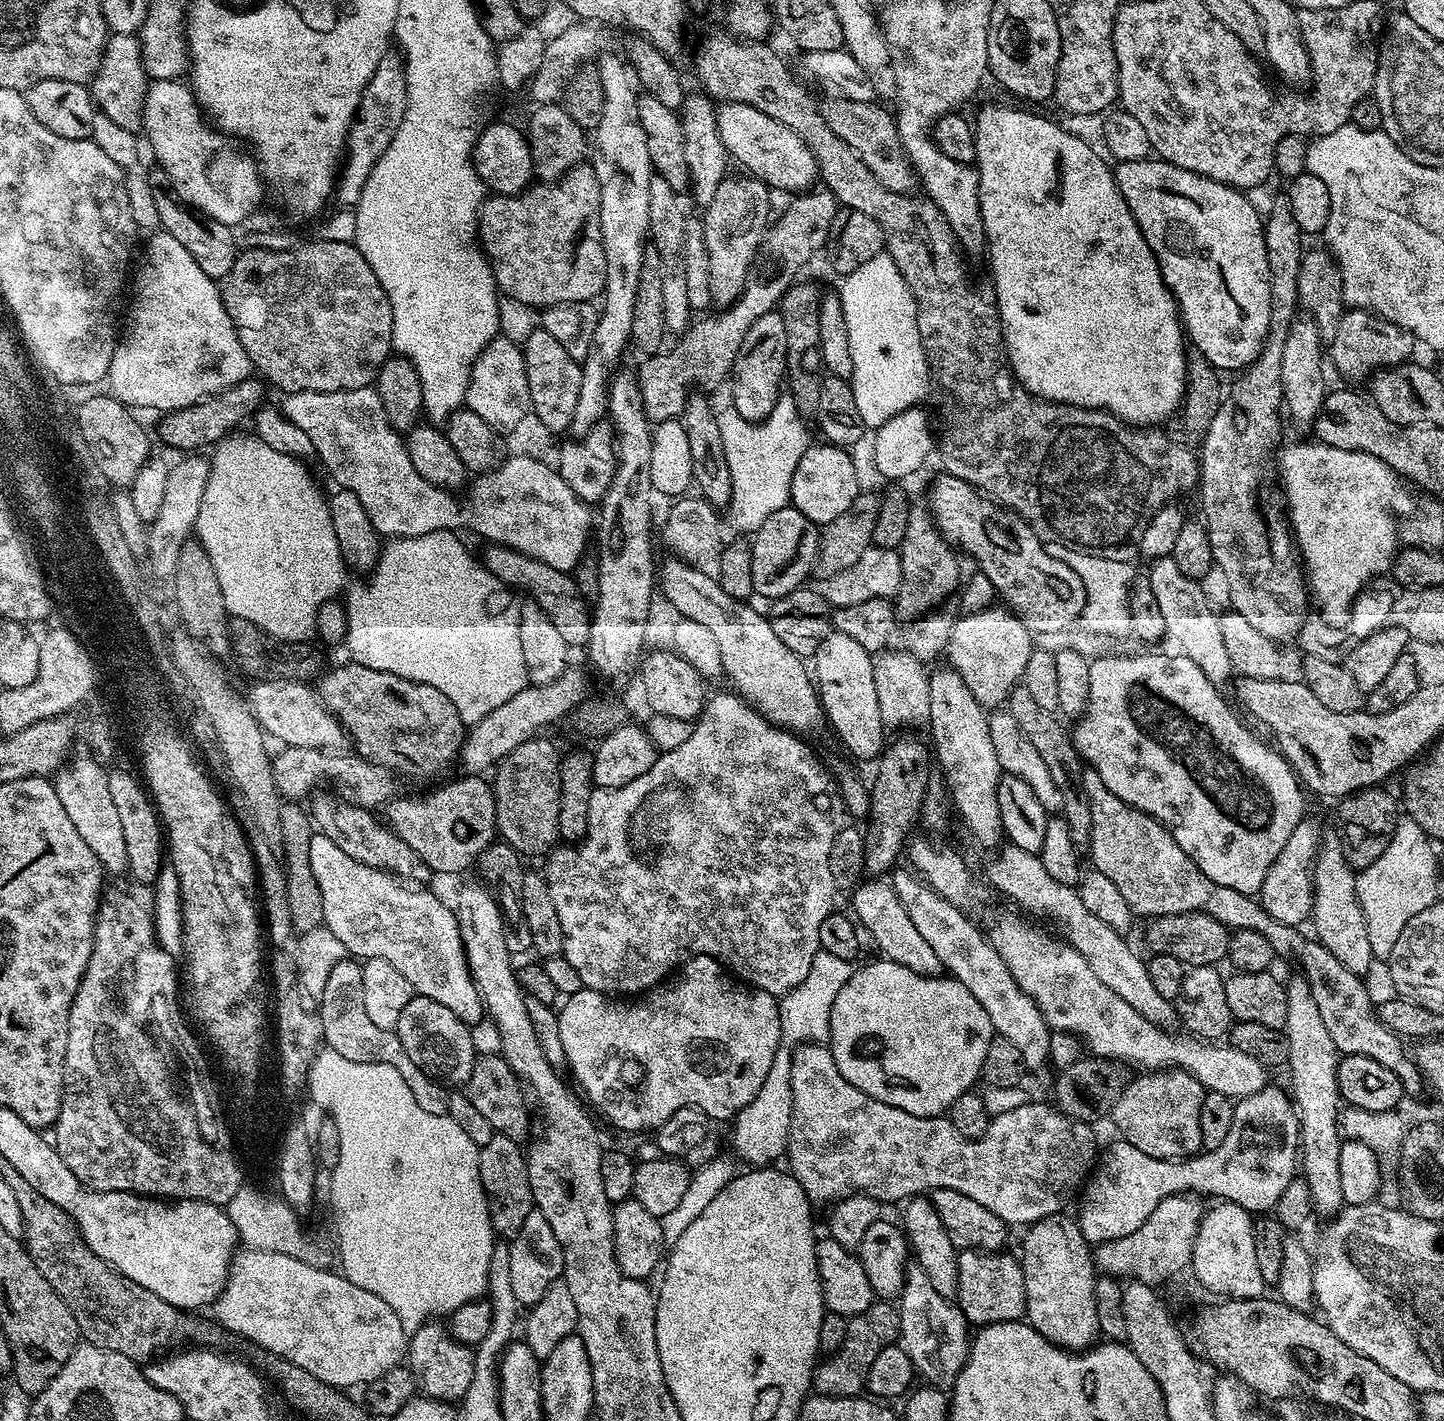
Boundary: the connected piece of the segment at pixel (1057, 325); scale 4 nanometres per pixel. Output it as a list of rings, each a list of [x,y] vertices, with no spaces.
[[[988,104],[988,105],[986,105],[986,106],[985,106],[985,108],[984,108],[984,109],[982,109],[982,110],[981,110],[981,112],[980,112],[980,113],[978,113],[978,114],[977,114],[977,116],[976,116],[976,120],[975,120],[975,116],[974,116],[974,127],[975,127],[975,130],[976,130],[976,162],[975,162],[975,165],[974,165],[974,167],[975,167],[975,169],[976,169],[976,171],[977,171],[977,172],[979,172],[979,174],[980,174],[980,185],[979,185],[979,186],[978,186],[978,198],[979,198],[979,199],[980,199],[980,213],[981,213],[981,214],[982,214],[982,222],[983,222],[983,223],[984,223],[984,239],[985,239],[985,241],[986,241],[986,261],[987,261],[987,260],[988,260],[988,264],[989,264],[989,266],[990,266],[990,267],[992,267],[992,281],[990,281],[990,284],[991,284],[991,287],[992,287],[992,288],[993,288],[993,289],[994,289],[994,295],[995,295],[995,297],[996,297],[996,305],[997,305],[997,306],[998,306],[998,310],[999,310],[999,311],[1000,311],[1000,325],[1001,325],[1001,326],[1002,326],[1002,334],[1003,334],[1003,335],[1004,335],[1004,349],[1005,349],[1005,350],[1006,350],[1006,354],[1007,354],[1007,355],[1008,355],[1008,364],[1009,364],[1009,365],[1010,365],[1010,367],[1012,367],[1012,373],[1014,373],[1014,374],[1015,374],[1015,375],[1016,375],[1016,380],[1017,380],[1017,381],[1018,381],[1018,382],[1019,382],[1019,384],[1021,384],[1021,386],[1022,386],[1022,387],[1023,387],[1023,388],[1024,388],[1024,389],[1025,389],[1025,390],[1026,390],[1026,391],[1028,391],[1028,392],[1030,392],[1030,393],[1032,393],[1032,395],[1033,395],[1033,396],[1038,396],[1038,397],[1040,397],[1040,399],[1041,399],[1041,400],[1052,400],[1052,401],[1054,401],[1054,402],[1055,402],[1055,404],[1073,404],[1073,405],[1074,405],[1074,406],[1078,406],[1078,407],[1079,407],[1079,408],[1100,408],[1100,409],[1102,409],[1102,410],[1103,410],[1103,412],[1109,412],[1109,414],[1111,414],[1111,415],[1112,415],[1112,416],[1117,416],[1117,417],[1118,417],[1118,419],[1119,419],[1119,420],[1120,420],[1120,421],[1121,421],[1121,422],[1123,422],[1123,423],[1124,423],[1124,424],[1125,424],[1125,425],[1128,425],[1128,426],[1160,426],[1160,425],[1163,425],[1163,424],[1160,424],[1160,423],[1162,423],[1162,422],[1163,422],[1163,420],[1165,420],[1165,422],[1168,422],[1168,421],[1171,421],[1171,420],[1172,420],[1172,419],[1173,419],[1173,417],[1175,417],[1175,416],[1176,416],[1176,415],[1177,415],[1177,412],[1178,412],[1178,409],[1179,409],[1179,407],[1180,407],[1180,405],[1181,405],[1181,403],[1182,403],[1182,401],[1183,401],[1183,399],[1184,399],[1184,397],[1185,397],[1185,395],[1186,395],[1186,383],[1185,383],[1185,384],[1184,384],[1184,344],[1185,344],[1185,348],[1186,348],[1186,333],[1185,333],[1185,331],[1184,331],[1184,329],[1183,329],[1183,327],[1182,327],[1182,321],[1181,321],[1181,318],[1180,318],[1180,314],[1179,314],[1179,311],[1178,311],[1178,309],[1177,309],[1177,307],[1176,307],[1176,299],[1174,299],[1174,298],[1173,298],[1173,296],[1172,296],[1172,292],[1171,292],[1171,291],[1170,291],[1170,290],[1169,290],[1169,288],[1168,288],[1168,287],[1166,287],[1166,285],[1165,285],[1165,284],[1164,284],[1164,279],[1163,279],[1163,278],[1162,278],[1162,274],[1161,274],[1161,273],[1160,273],[1160,267],[1159,267],[1159,266],[1158,266],[1158,262],[1157,262],[1157,261],[1156,261],[1156,256],[1155,256],[1155,255],[1154,255],[1154,254],[1153,254],[1153,252],[1152,252],[1152,251],[1151,251],[1151,250],[1150,250],[1150,246],[1149,246],[1149,245],[1148,245],[1148,243],[1147,243],[1147,242],[1146,242],[1146,238],[1145,238],[1145,237],[1144,237],[1144,235],[1143,235],[1143,234],[1142,234],[1142,230],[1138,230],[1138,222],[1134,222],[1134,214],[1130,214],[1130,206],[1126,206],[1126,202],[1125,202],[1125,201],[1124,201],[1124,199],[1123,199],[1123,198],[1122,198],[1122,194],[1121,194],[1121,193],[1120,193],[1120,191],[1119,191],[1119,190],[1118,190],[1118,186],[1117,186],[1117,185],[1116,185],[1116,177],[1115,177],[1115,175],[1114,175],[1114,172],[1113,172],[1113,169],[1112,169],[1112,168],[1111,168],[1111,167],[1110,167],[1110,164],[1109,164],[1109,161],[1108,161],[1108,160],[1107,160],[1107,159],[1105,159],[1105,157],[1104,157],[1104,156],[1103,156],[1103,155],[1101,155],[1101,156],[1102,156],[1102,157],[1100,157],[1100,156],[1099,156],[1099,154],[1098,154],[1098,153],[1096,153],[1096,152],[1095,152],[1095,150],[1094,150],[1094,149],[1092,149],[1092,148],[1091,148],[1091,146],[1090,146],[1090,145],[1088,145],[1088,144],[1087,144],[1087,142],[1086,142],[1086,141],[1084,141],[1084,140],[1083,140],[1083,138],[1082,138],[1082,137],[1080,137],[1080,136],[1075,136],[1075,134],[1074,134],[1074,133],[1072,133],[1072,132],[1067,132],[1067,130],[1066,130],[1066,129],[1064,129],[1064,128],[1063,128],[1063,126],[1062,126],[1062,125],[1060,125],[1060,124],[1055,124],[1055,122],[1054,122],[1054,121],[1052,121],[1052,120],[1047,120],[1047,118],[1046,118],[1046,117],[1044,117],[1044,116],[1035,116],[1035,114],[1034,114],[1034,113],[1032,113],[1032,112],[1019,112],[1019,110],[1018,110],[1018,109],[1016,109],[1016,108],[1007,108],[1007,106],[1006,106],[1006,105],[1004,105],[1004,104]]]

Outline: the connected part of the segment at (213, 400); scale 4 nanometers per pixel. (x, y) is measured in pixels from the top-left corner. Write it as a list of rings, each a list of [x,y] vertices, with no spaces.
[[[249,378],[238,382],[225,392],[214,394],[194,406],[186,406],[182,410],[163,413],[160,420],[160,440],[168,448],[177,448],[180,454],[192,454],[197,450],[211,449],[229,434],[235,433],[236,428],[244,419],[253,417],[256,409],[265,403],[263,379]]]

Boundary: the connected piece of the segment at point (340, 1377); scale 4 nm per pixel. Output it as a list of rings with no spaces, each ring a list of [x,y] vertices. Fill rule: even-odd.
[[[254,1248],[237,1251],[236,1255],[232,1257],[232,1270],[228,1273],[224,1293],[220,1295],[214,1305],[216,1323],[222,1325],[225,1333],[232,1335],[233,1332],[236,1336],[245,1336],[250,1343],[257,1344],[255,1346],[257,1349],[281,1356],[282,1359],[290,1361],[294,1366],[314,1374],[314,1378],[326,1382],[332,1388],[352,1390],[348,1388],[354,1387],[355,1384],[367,1386],[373,1384],[377,1378],[389,1372],[391,1368],[401,1367],[406,1356],[406,1333],[398,1314],[394,1314],[394,1310],[390,1310],[390,1306],[386,1306],[386,1302],[382,1302],[382,1298],[378,1298],[378,1294],[370,1294],[370,1290],[362,1290],[362,1286],[354,1286],[354,1282],[347,1280],[339,1271],[327,1272],[326,1269],[315,1268],[314,1265],[315,1263],[299,1260],[287,1254],[266,1253]]]

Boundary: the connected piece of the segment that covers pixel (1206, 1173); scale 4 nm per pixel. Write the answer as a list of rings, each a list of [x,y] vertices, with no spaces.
[[[1272,1087],[1235,1101],[1230,1134],[1217,1148],[1182,1160],[1150,1158],[1123,1138],[1116,1138],[1105,1152],[1103,1149],[1078,1200],[1078,1223],[1089,1245],[1134,1234],[1167,1196],[1217,1196],[1217,1201],[1237,1204],[1251,1214],[1271,1213],[1282,1198],[1282,1190],[1297,1175],[1300,1147],[1300,1117],[1294,1101],[1285,1089]]]

